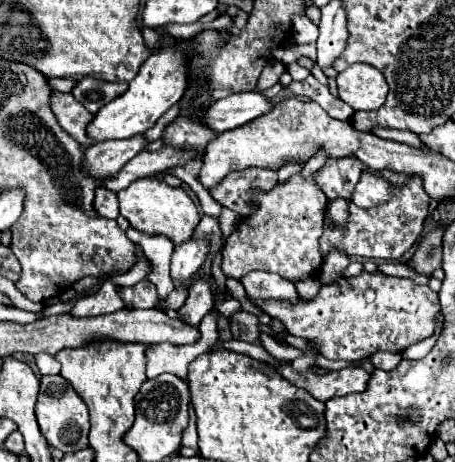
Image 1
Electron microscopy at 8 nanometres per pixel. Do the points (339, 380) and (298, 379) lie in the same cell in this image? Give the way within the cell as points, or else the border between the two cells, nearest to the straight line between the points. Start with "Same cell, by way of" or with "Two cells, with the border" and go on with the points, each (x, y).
Same cell, by way of (339, 382)

